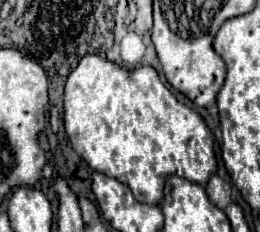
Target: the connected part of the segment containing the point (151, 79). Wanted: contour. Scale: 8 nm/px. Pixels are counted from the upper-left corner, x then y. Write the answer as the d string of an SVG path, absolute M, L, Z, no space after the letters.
M96 54L84 56L66 82L64 124L74 152L82 156L92 170L126 184L134 198L142 204L162 204L164 184L170 176L182 176L190 182L206 186L210 176L214 176L218 170L212 148L212 134L204 118L196 110L182 104L160 82L158 72L152 66L124 70Z

